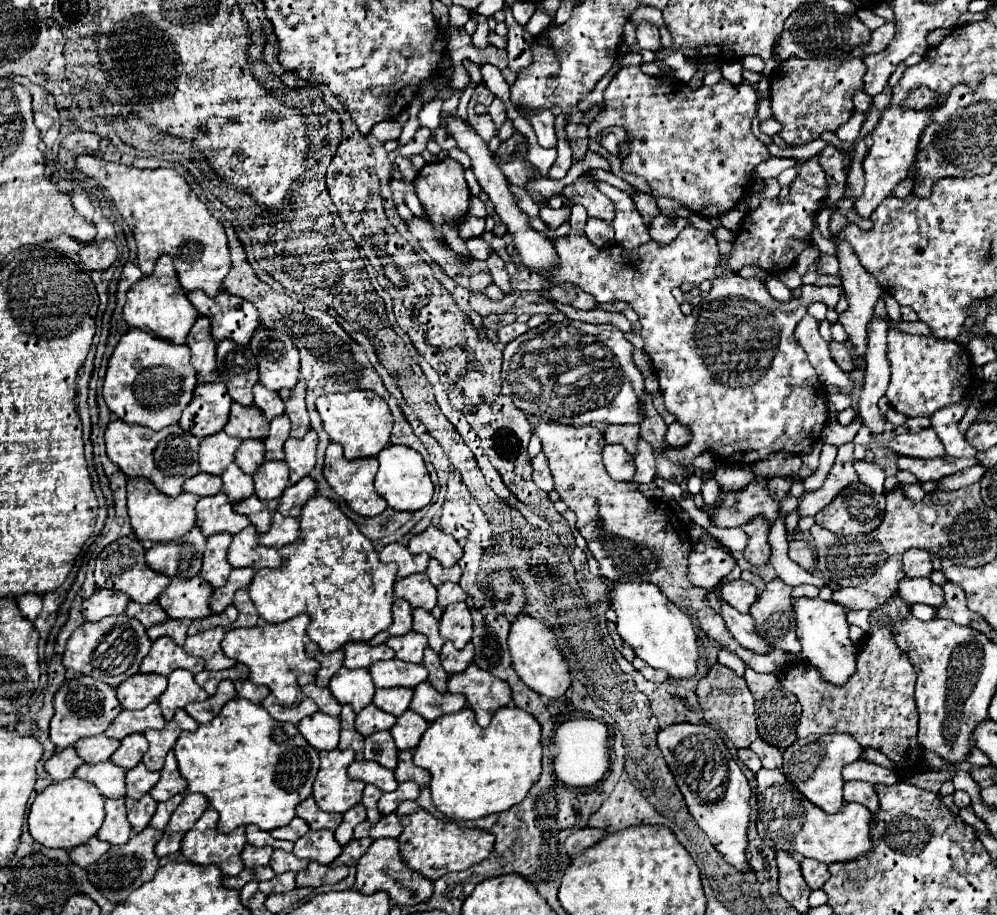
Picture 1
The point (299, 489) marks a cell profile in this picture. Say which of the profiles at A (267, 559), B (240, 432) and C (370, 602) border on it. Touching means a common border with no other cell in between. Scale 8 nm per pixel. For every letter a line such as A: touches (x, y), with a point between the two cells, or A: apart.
A: apart
B: apart
C: touches (305, 503)

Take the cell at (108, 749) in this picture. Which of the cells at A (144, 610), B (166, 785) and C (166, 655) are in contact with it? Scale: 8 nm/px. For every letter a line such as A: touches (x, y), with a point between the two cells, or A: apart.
A: apart
B: apart
C: apart

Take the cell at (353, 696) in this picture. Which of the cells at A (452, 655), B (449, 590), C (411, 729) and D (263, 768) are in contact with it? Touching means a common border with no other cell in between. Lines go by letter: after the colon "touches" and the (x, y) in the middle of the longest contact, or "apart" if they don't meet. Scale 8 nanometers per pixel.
A: apart
B: apart
C: apart
D: apart

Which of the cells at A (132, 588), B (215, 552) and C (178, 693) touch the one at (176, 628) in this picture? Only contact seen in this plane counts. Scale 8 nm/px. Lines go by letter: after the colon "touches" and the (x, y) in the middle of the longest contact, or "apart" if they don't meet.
A: apart
B: apart
C: apart

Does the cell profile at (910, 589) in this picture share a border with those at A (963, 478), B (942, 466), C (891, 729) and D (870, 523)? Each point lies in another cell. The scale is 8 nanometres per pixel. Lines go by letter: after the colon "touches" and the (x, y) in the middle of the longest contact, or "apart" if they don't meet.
A: apart
B: apart
C: touches (902, 600)
D: apart

